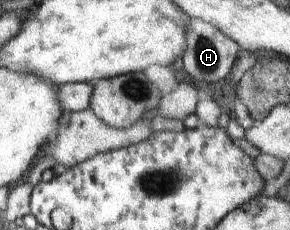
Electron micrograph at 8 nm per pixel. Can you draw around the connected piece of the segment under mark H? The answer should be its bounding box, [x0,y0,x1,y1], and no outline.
[180,18,240,87]

